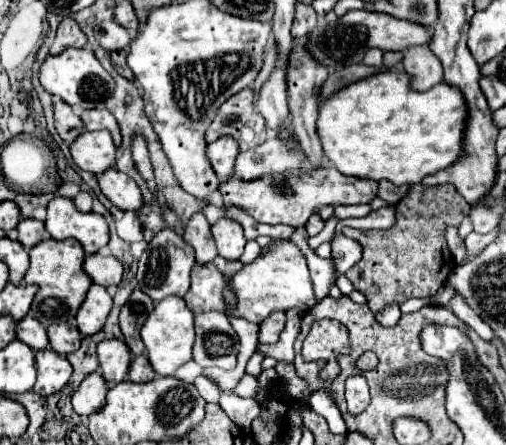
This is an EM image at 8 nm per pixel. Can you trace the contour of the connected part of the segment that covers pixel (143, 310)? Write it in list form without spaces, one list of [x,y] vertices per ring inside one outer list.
[[[133,289],[129,301],[123,305],[123,309],[119,313],[121,333],[123,333],[125,343],[127,343],[127,347],[133,355],[143,355],[145,353],[145,345],[141,343],[139,329],[147,321],[153,307],[155,307],[155,303],[141,289]]]

